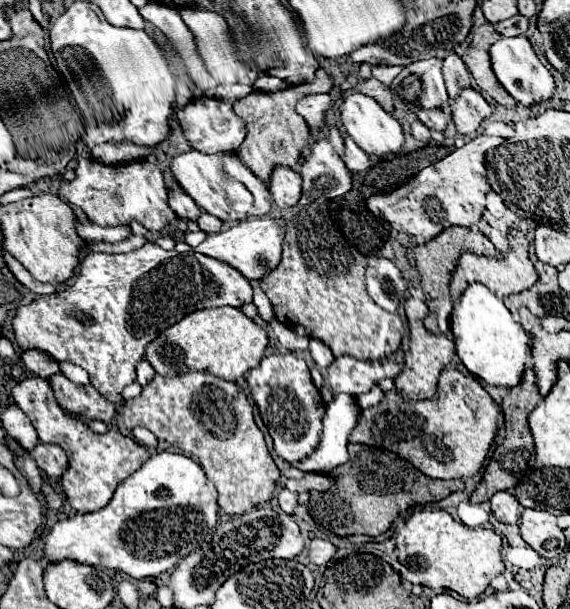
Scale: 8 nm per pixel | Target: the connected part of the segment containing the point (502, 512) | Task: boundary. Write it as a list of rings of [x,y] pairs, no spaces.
[[[499,491],[491,497],[491,511],[501,523],[517,523],[519,513],[523,513],[523,505],[519,505],[517,497],[511,491]]]

